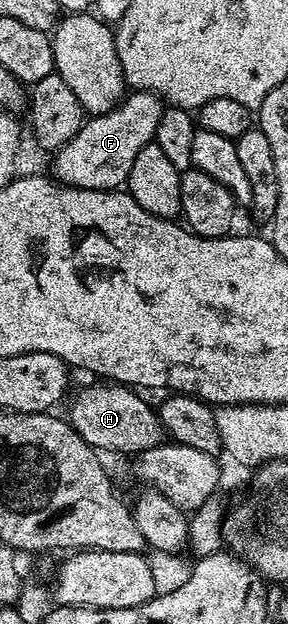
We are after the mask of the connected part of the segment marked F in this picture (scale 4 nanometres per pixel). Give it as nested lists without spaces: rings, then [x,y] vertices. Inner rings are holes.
[[[148,90],[129,93],[110,112],[89,117],[78,136],[51,155],[51,177],[63,185],[83,190],[121,189],[127,183],[138,152],[153,145],[165,109],[158,94]]]

